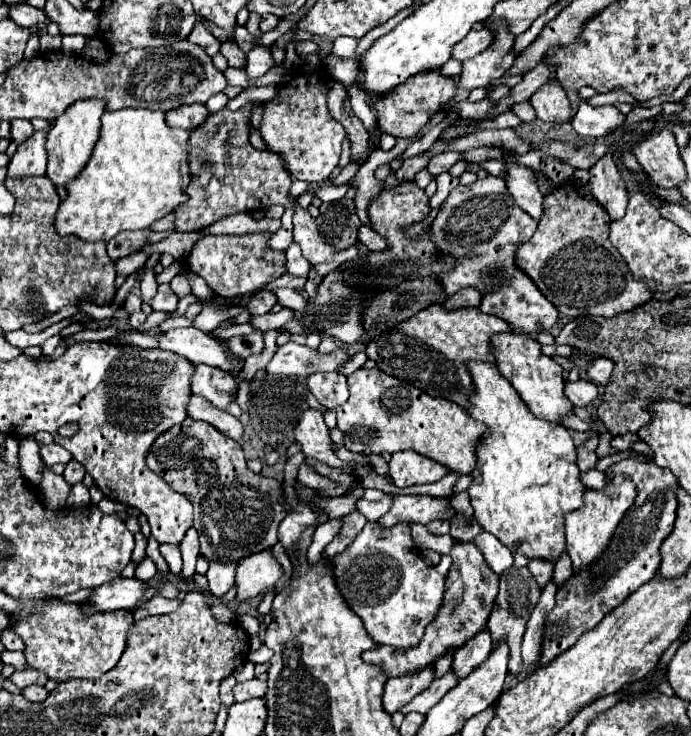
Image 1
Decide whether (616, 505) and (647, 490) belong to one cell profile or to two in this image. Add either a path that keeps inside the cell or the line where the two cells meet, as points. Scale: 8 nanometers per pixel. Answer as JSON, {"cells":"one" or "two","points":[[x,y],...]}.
{"cells":"two","points":[[608,544],[620,520],[623,520],[627,511],[634,505],[637,488],[631,477],[622,473],[607,472]]}

